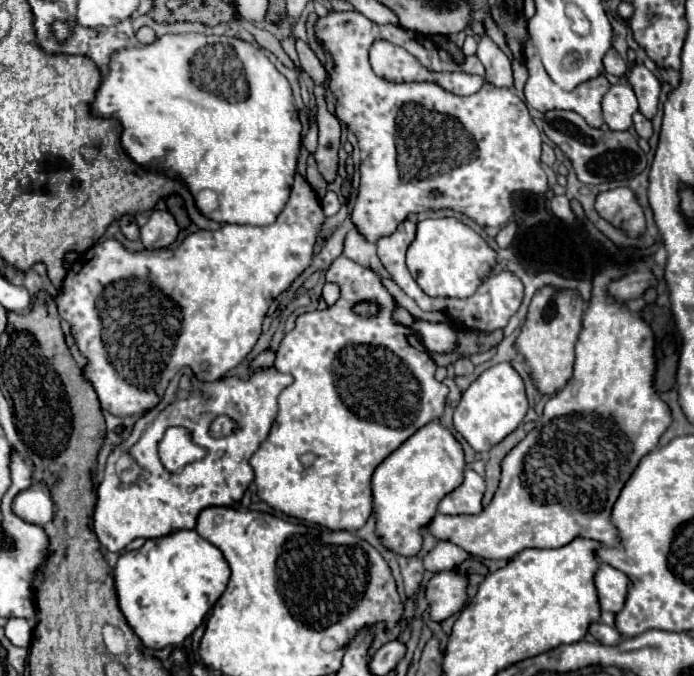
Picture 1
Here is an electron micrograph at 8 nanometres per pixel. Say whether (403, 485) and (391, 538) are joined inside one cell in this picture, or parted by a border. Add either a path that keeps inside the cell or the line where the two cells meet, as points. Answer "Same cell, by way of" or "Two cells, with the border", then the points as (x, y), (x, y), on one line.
Same cell, by way of (395, 512)

